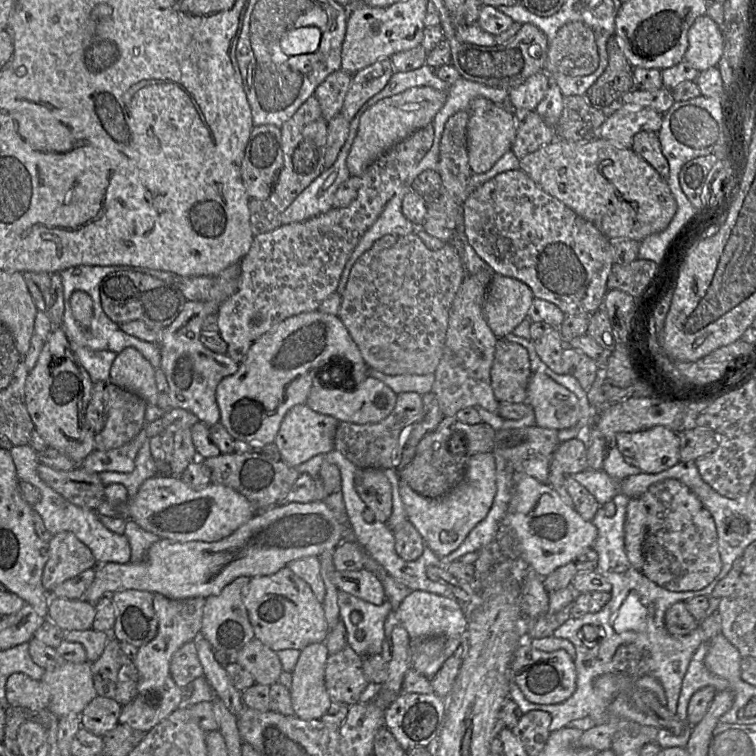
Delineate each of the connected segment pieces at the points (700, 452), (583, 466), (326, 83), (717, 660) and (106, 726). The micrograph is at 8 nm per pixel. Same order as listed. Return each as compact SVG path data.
M695 427L677 434L680 440L680 462L695 462L718 447L717 435L708 428Z
M579 438L561 442L553 453L550 471L573 475L588 469L587 447Z
M340 69L330 75L316 88L315 96L320 102L322 114L327 122L342 112L352 76Z
M719 633L709 642L705 657L707 668L729 682L741 680L741 657L738 649Z
M96 696L80 714L81 727L92 734L103 736L119 724L122 708L113 699Z

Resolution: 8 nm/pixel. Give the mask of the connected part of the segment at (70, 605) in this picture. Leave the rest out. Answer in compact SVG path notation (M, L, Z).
M52 595L47 606L47 621L63 630L91 630L95 614L95 604L84 599L70 600Z

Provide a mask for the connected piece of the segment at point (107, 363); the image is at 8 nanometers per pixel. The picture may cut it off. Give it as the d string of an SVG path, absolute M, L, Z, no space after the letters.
M71 343L71 347L80 364L89 374L93 382L107 383L111 365L117 353L106 350L91 350L83 346Z

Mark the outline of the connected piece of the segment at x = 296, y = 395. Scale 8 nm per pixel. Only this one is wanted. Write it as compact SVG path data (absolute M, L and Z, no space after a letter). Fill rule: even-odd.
M315 310L289 317L258 338L251 345L245 359L239 363L237 372L219 382L216 388L216 402L220 411L219 423L234 440L250 443L274 443L286 413L295 405L306 403L317 379L325 388L345 388L344 384L348 381L346 380L348 372L342 372L341 381L333 381L336 379L333 378L328 383L324 379L331 377L327 373L331 364L336 364L341 360L344 361L345 365L351 364L351 359L355 366L362 369L364 359L338 315Z

